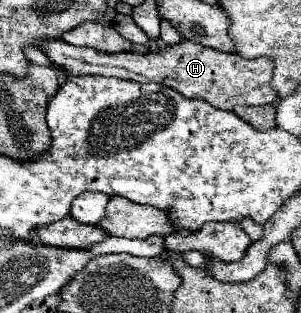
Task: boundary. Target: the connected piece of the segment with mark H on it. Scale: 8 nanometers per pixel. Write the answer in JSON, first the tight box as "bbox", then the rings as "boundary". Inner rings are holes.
{"bbox":[40,39,276,111],"boundary":[[[182,39],[176,47],[166,47],[158,53],[120,53],[104,55],[88,47],[74,47],[64,41],[44,41],[40,49],[50,57],[50,61],[64,67],[70,75],[104,75],[118,79],[132,79],[140,83],[160,83],[166,85],[188,99],[208,101],[212,107],[222,111],[234,111],[236,105],[266,105],[276,101],[272,95],[272,61],[270,59],[240,59],[234,53],[214,51],[202,47],[200,43]]]}

